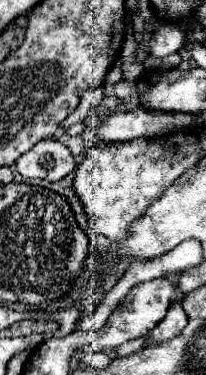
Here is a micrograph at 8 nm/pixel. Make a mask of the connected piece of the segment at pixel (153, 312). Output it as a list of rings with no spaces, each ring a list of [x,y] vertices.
[[[160,277],[160,279],[152,279],[152,281],[144,281],[144,283],[138,283],[136,287],[132,287],[128,291],[128,295],[122,299],[122,305],[118,305],[108,321],[104,323],[104,327],[96,333],[84,333],[84,345],[92,347],[90,351],[96,351],[96,349],[116,349],[118,345],[130,341],[130,339],[138,339],[138,337],[146,337],[166,315],[170,303],[174,301],[174,293],[176,293],[176,285],[170,283],[166,277]]]

